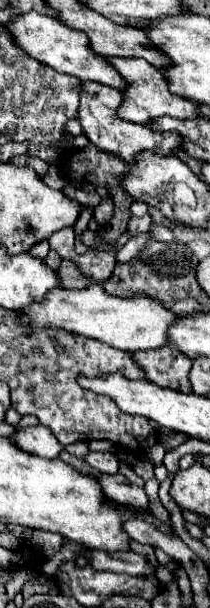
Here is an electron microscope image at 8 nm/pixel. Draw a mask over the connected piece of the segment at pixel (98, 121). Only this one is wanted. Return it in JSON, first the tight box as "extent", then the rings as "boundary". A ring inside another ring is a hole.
{"extent":[77,82,181,164],"boundary":[[[95,82],[81,84],[81,102],[79,102],[79,118],[77,120],[81,122],[83,134],[99,150],[115,154],[121,160],[125,160],[127,164],[131,164],[133,156],[141,150],[153,150],[155,154],[163,154],[163,156],[173,156],[175,150],[181,150],[181,138],[177,134],[173,134],[173,132],[151,132],[143,124],[125,122],[125,120],[117,118],[117,114],[113,114],[113,110],[117,110],[117,106],[121,106],[121,92],[119,90],[115,90],[111,86],[95,84]]]}

